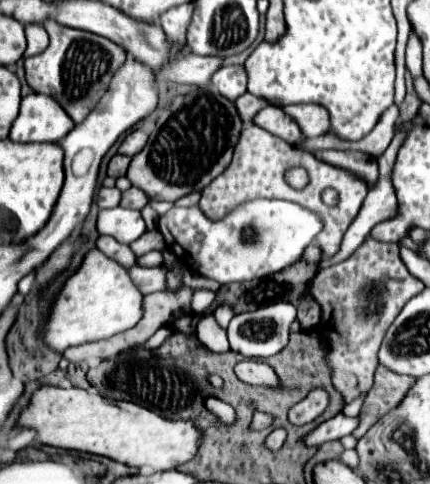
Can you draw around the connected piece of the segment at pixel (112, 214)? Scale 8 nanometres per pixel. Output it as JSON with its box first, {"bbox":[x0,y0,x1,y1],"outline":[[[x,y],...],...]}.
{"bbox":[97,207,147,245],"outline":[[[113,207],[113,209],[99,211],[97,231],[99,231],[99,235],[111,235],[119,243],[129,245],[147,231],[147,225],[139,211]]]}

